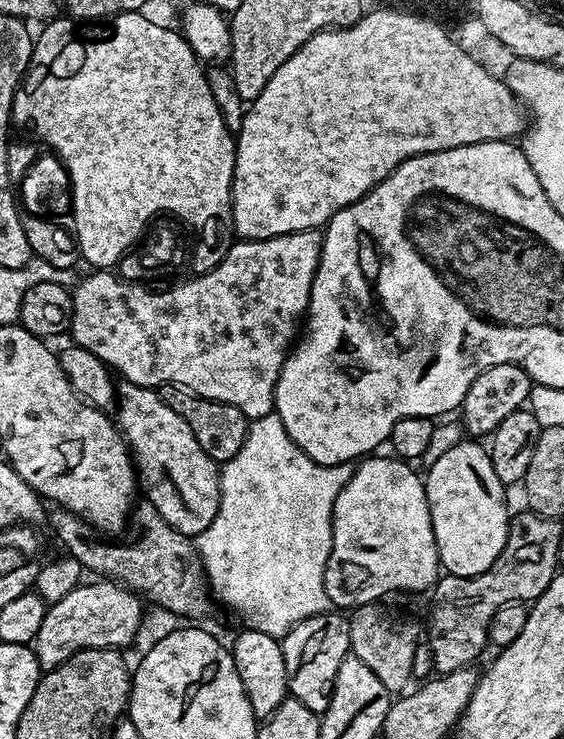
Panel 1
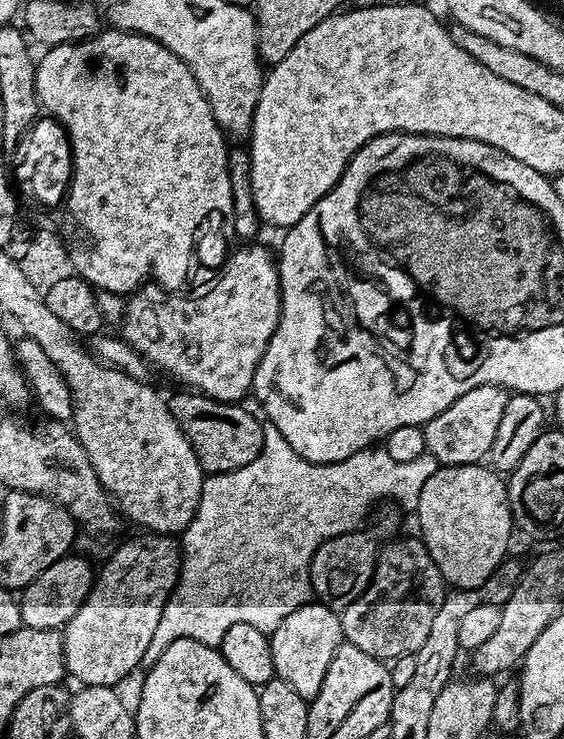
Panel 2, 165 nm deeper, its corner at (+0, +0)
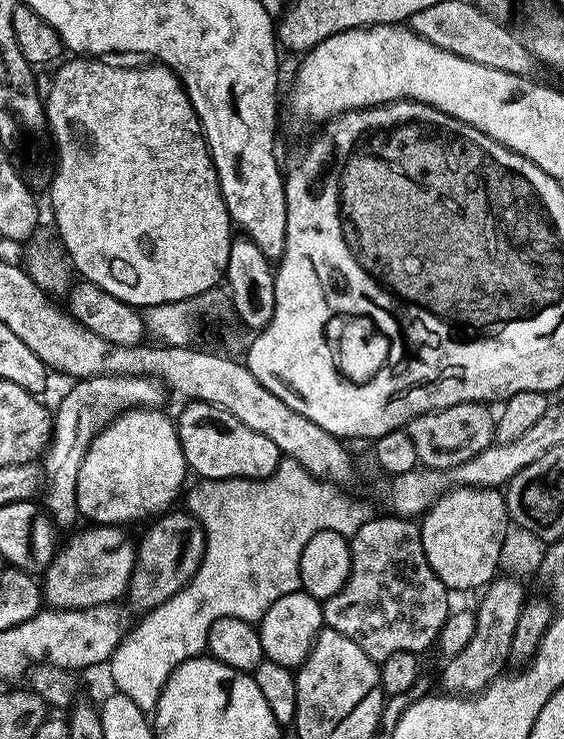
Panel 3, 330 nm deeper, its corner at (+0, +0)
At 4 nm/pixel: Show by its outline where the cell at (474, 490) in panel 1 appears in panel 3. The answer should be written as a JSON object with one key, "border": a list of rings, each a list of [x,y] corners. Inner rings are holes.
{"border":[[[457,486],[439,496],[424,513],[419,526],[426,558],[444,587],[449,590],[483,589],[501,567],[502,538],[509,523],[508,505],[503,491]]]}

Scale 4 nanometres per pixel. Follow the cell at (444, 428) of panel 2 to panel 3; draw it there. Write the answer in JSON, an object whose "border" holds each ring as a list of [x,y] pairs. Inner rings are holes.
{"border":[[[462,402],[458,406],[446,406],[425,416],[415,416],[406,425],[410,442],[418,450],[420,464],[425,468],[453,468],[462,462],[470,462],[474,454],[482,454],[496,438],[496,416],[484,402]]]}

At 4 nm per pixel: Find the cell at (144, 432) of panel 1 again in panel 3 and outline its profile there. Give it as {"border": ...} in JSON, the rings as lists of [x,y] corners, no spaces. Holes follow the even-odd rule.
{"border":[[[130,408],[90,442],[78,470],[76,510],[96,526],[147,521],[169,511],[179,496],[181,499],[186,488],[184,478],[189,474],[173,417],[160,408]]]}

